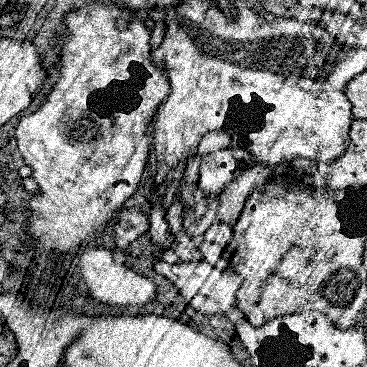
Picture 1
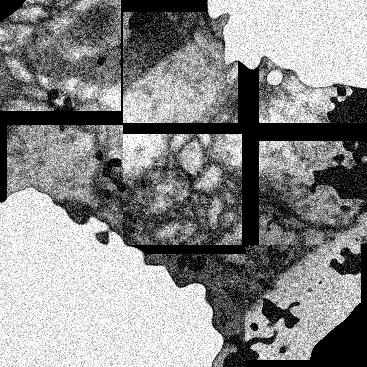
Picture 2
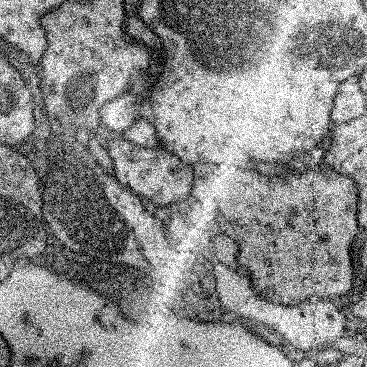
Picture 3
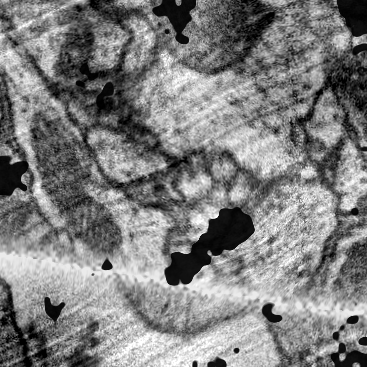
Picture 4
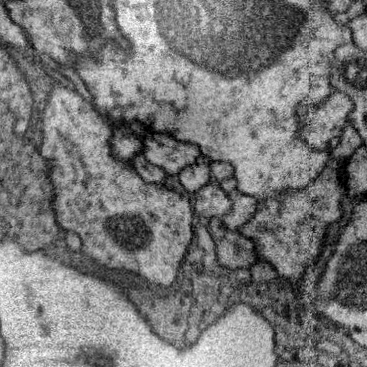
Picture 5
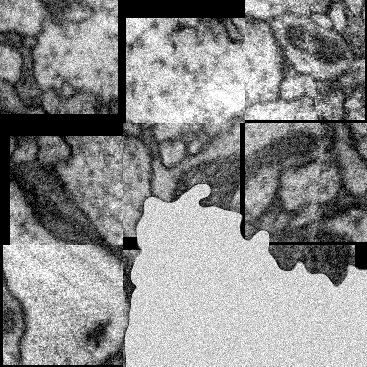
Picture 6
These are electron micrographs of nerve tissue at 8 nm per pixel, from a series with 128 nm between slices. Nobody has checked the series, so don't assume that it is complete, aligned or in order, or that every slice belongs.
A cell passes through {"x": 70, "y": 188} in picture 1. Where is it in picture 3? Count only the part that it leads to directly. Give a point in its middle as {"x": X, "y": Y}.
{"x": 89, "y": 61}

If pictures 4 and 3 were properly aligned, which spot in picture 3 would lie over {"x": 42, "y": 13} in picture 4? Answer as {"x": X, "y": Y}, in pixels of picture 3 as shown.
{"x": 62, "y": 21}

